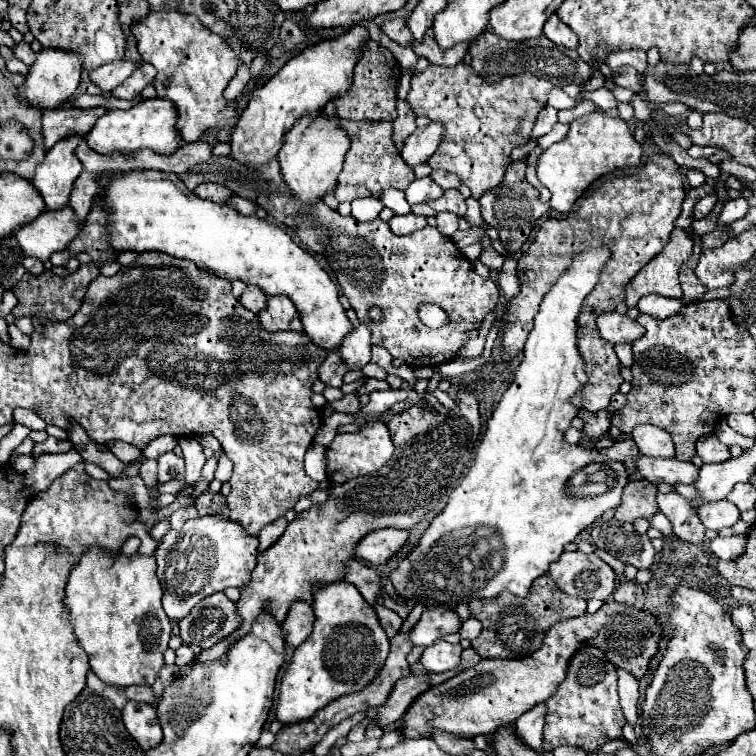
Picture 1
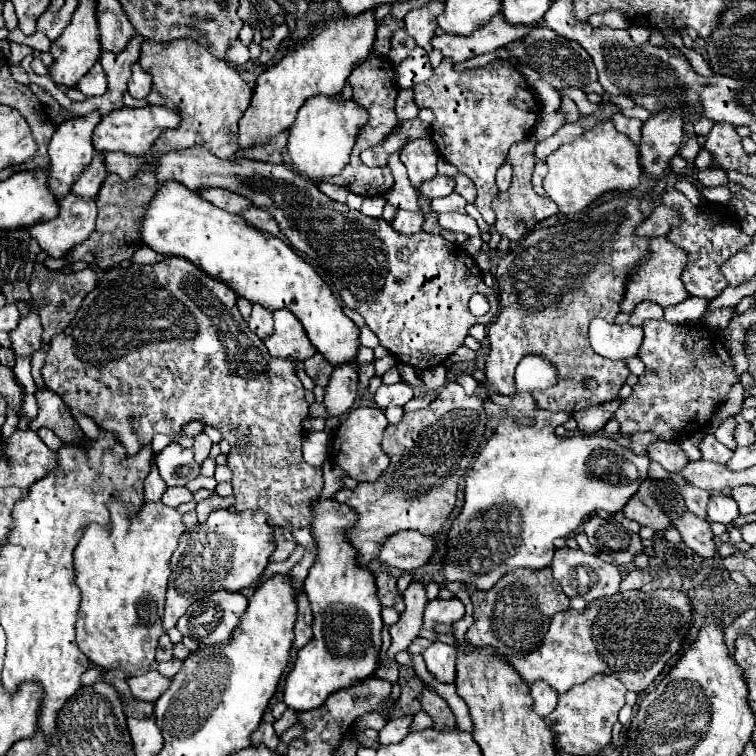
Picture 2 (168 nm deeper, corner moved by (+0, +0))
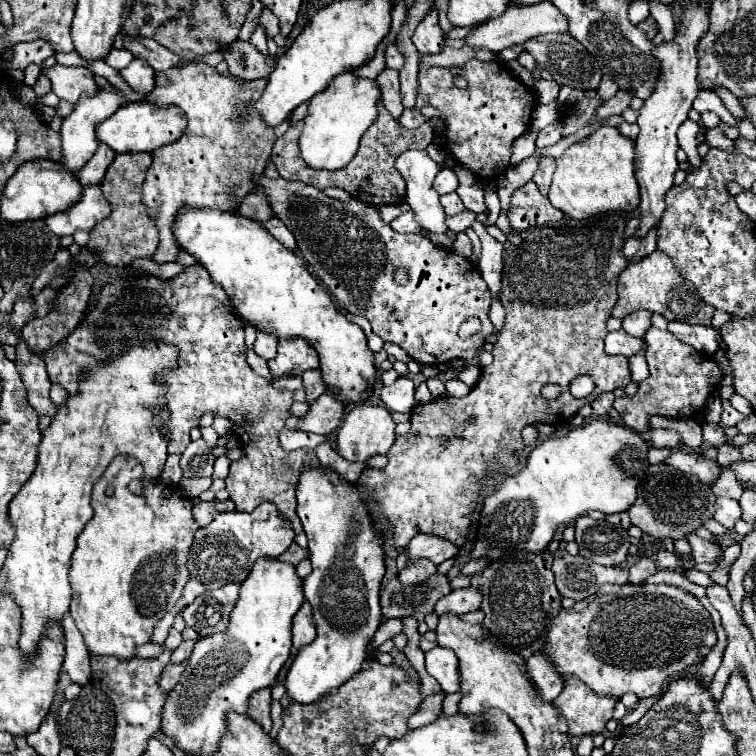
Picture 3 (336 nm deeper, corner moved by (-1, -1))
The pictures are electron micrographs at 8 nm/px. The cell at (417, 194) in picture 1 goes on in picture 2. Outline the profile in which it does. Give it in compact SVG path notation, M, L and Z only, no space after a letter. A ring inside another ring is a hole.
M435 176L433 180L427 180L425 184L419 186L419 194L423 194L425 198L443 198L443 196L449 196L453 192L453 178L447 178L447 176Z

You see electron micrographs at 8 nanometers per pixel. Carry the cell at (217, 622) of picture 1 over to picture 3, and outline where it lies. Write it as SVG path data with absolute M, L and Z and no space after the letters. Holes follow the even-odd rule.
M228 583L220 589L198 595L184 611L182 617L200 637L214 635L226 629L228 615L238 599L238 583Z

